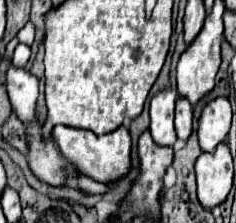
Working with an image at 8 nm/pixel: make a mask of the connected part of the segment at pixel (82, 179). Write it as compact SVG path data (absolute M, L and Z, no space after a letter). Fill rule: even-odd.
M79 174L77 177L77 187L88 194L103 194L109 188L83 174Z

